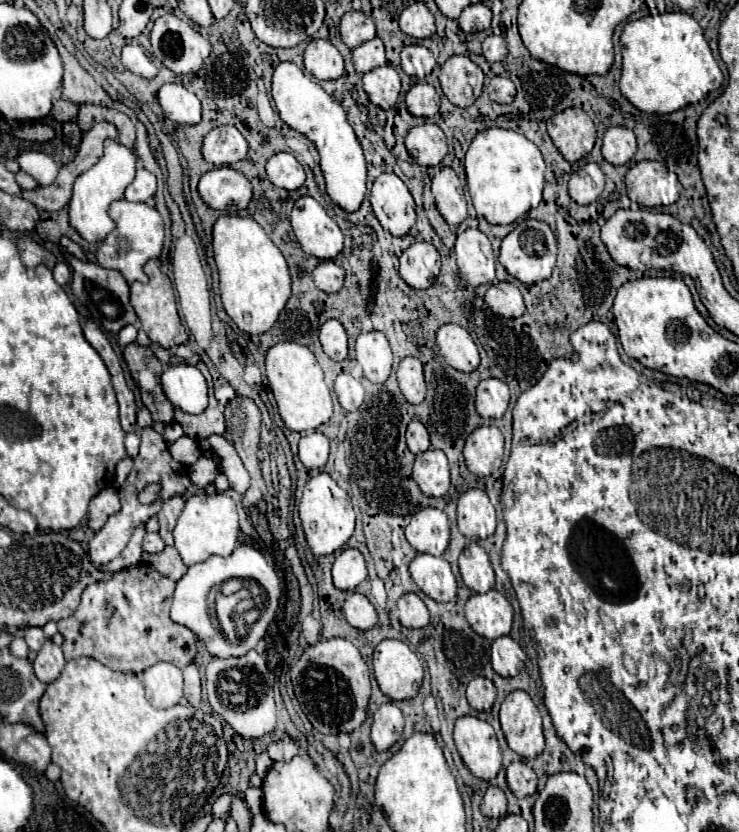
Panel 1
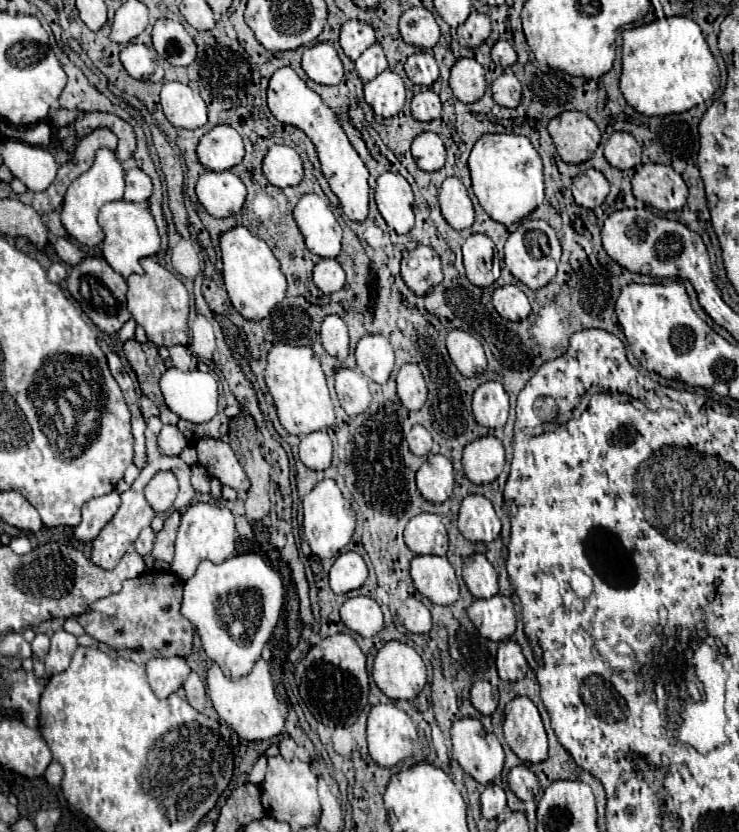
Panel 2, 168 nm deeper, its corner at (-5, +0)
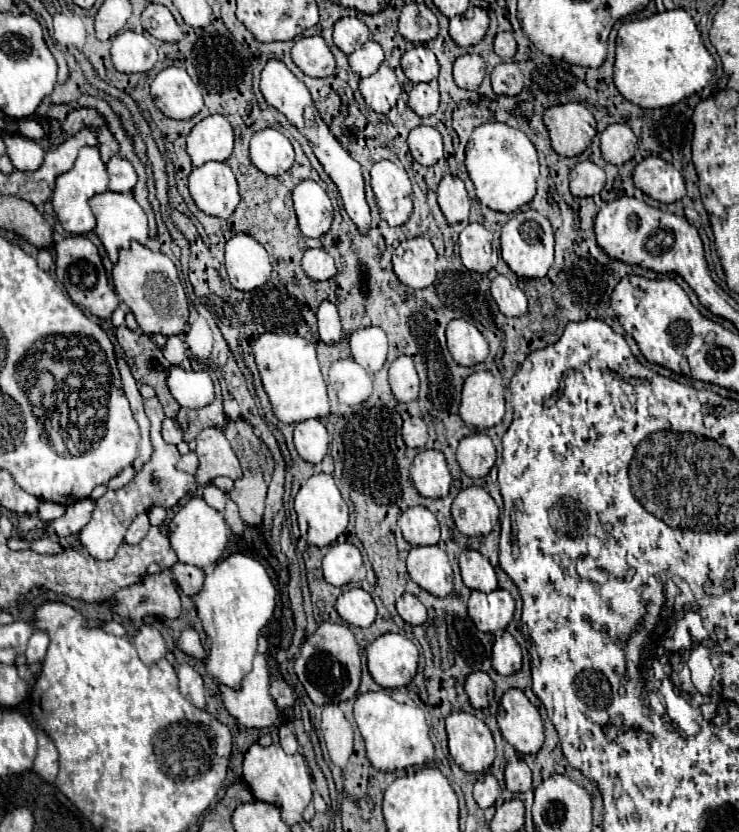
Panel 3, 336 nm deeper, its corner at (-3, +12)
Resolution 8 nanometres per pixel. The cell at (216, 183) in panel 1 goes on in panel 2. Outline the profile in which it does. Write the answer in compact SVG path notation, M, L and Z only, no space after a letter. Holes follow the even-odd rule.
M207 170L199 178L195 192L205 210L217 218L239 214L247 198L245 184L241 182L239 176L235 176L229 170L225 172Z

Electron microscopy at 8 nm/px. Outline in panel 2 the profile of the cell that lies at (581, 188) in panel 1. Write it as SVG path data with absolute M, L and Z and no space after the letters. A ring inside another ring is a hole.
M591 168L591 170L585 170L581 174L577 174L577 178L573 178L573 198L579 206L585 206L585 208L595 208L595 206L601 206L609 194L609 182L605 180L605 176Z

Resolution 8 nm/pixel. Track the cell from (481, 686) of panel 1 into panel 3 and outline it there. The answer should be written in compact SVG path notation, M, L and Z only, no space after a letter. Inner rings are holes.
M473 672L465 680L465 692L473 708L487 708L493 696L493 680L485 672Z

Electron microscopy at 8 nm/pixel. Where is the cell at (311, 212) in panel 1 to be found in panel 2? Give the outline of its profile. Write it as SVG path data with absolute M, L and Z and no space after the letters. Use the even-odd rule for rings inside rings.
M305 194L295 210L295 222L307 248L321 258L335 258L341 252L341 226L333 216L329 202L317 194Z

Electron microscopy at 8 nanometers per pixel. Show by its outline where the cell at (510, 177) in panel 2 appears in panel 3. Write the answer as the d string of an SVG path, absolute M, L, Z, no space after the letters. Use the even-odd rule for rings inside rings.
M499 122L481 124L473 130L465 154L467 154L465 166L469 178L473 180L475 194L483 206L495 212L511 214L533 200L535 184L539 176L537 150L521 130L515 130Z

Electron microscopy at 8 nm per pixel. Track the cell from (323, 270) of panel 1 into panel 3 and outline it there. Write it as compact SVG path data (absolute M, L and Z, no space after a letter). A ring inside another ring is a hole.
M307 248L301 258L301 268L311 280L329 280L335 276L335 262L323 248Z

